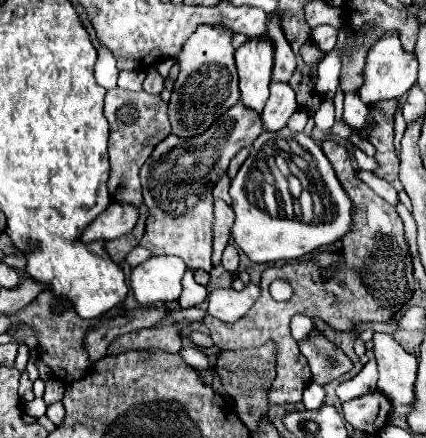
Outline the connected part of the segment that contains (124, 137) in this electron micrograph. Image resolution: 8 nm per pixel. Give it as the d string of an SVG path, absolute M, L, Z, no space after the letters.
M120 87L110 89L104 99L104 117L110 123L110 179L108 179L108 193L112 201L128 203L132 207L140 207L142 203L142 189L138 171L144 161L150 157L152 149L170 135L170 121L166 113L168 105L160 99L160 95L148 95L144 91L132 93Z

